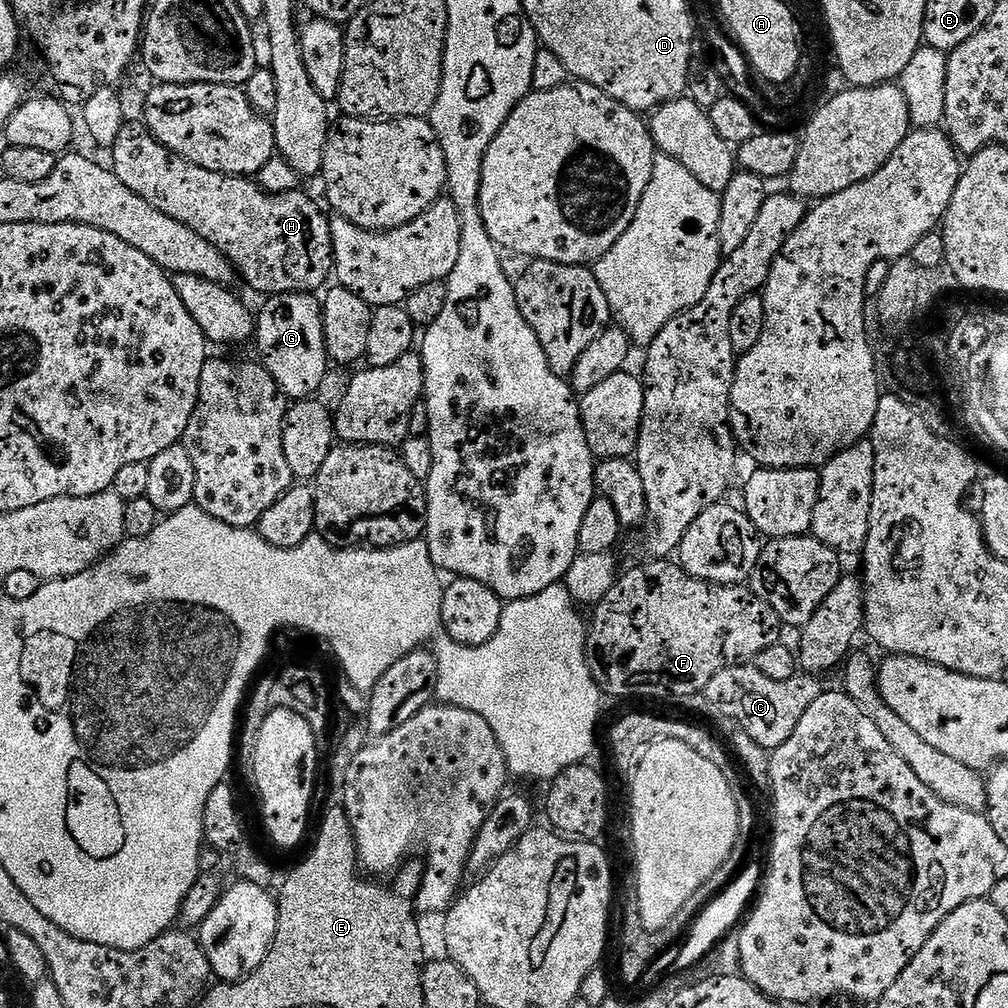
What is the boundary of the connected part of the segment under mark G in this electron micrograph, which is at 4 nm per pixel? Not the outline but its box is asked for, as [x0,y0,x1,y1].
[254,292,330,401]

